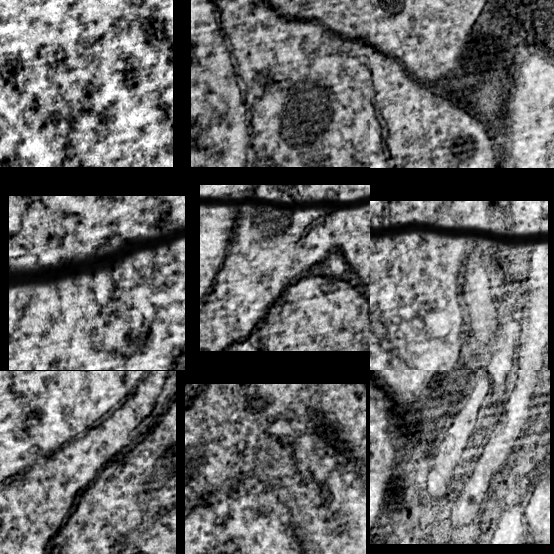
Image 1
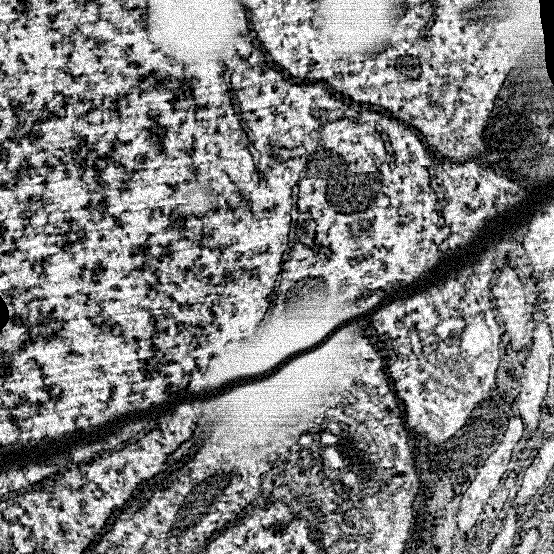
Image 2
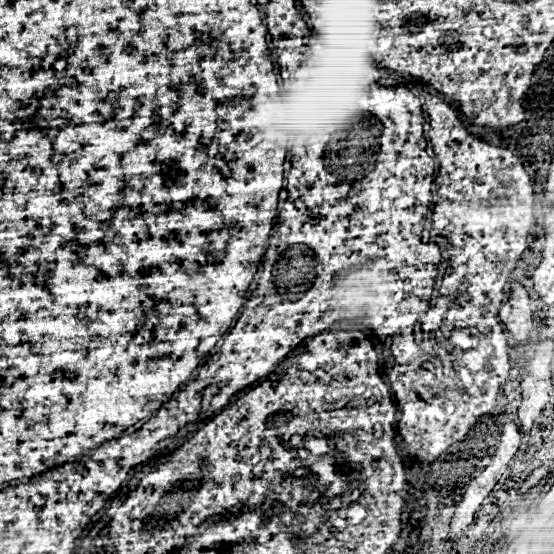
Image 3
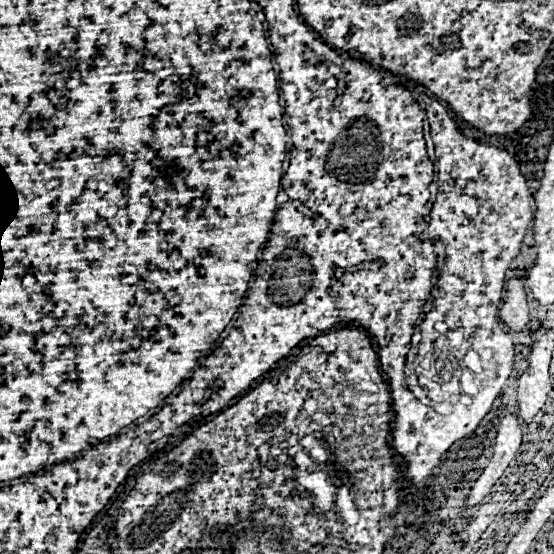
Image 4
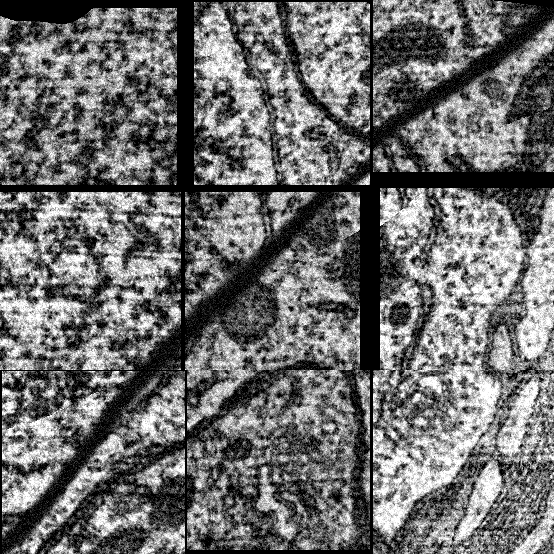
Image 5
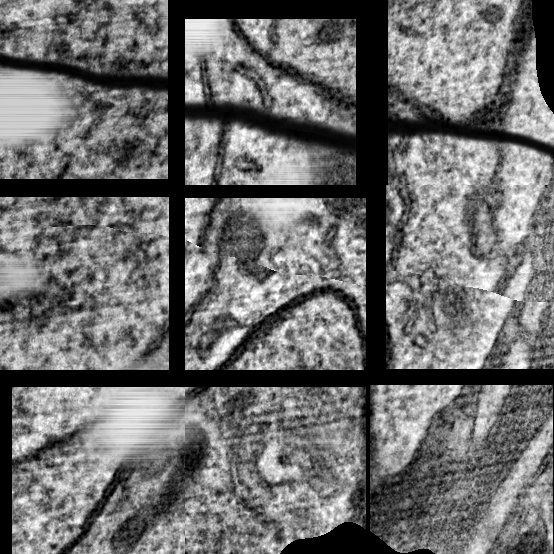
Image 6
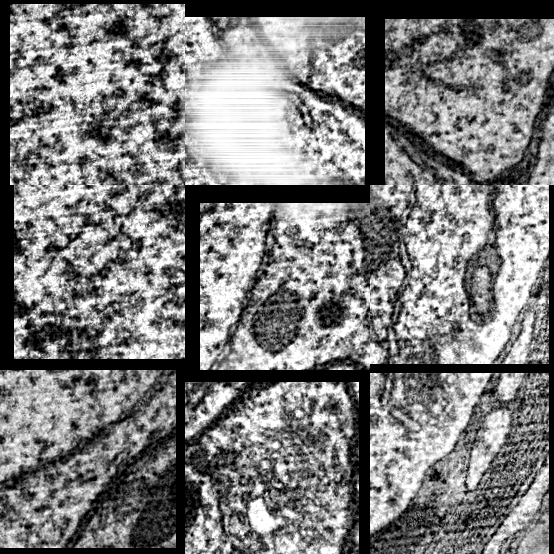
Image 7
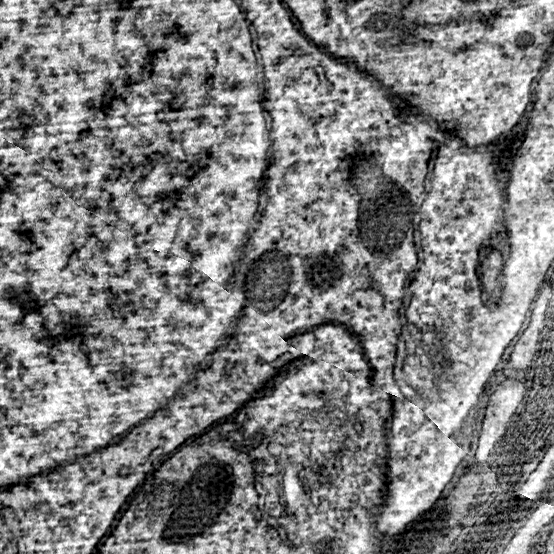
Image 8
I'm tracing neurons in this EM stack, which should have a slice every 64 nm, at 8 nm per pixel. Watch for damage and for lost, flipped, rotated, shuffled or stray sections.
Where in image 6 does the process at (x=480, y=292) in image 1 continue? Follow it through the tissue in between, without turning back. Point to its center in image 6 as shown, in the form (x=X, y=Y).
(x=485, y=237)

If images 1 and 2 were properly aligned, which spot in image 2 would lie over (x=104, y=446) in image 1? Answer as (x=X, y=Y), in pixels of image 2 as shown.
(x=141, y=467)

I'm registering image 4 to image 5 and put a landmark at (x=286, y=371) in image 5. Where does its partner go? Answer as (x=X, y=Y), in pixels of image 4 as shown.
(x=311, y=346)

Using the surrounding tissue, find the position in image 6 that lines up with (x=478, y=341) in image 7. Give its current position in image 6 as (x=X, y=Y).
(x=478, y=273)

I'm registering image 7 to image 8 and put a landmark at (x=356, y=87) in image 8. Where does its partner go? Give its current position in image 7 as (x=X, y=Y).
(x=340, y=125)

